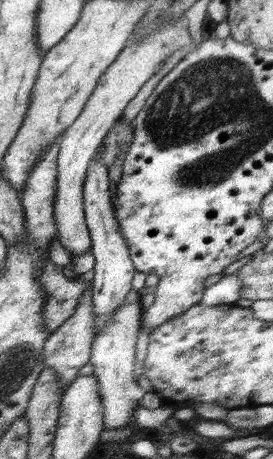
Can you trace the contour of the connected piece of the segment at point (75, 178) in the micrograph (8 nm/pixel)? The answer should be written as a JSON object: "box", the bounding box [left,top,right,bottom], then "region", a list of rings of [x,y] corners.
{"box":[53,21,192,264],"region":[[[169,21],[161,23],[156,29],[147,33],[140,41],[128,41],[123,52],[109,66],[107,72],[103,74],[103,77],[97,83],[96,88],[93,89],[92,96],[88,98],[80,116],[76,118],[76,121],[71,126],[66,128],[64,136],[62,136],[60,152],[58,152],[58,176],[56,198],[53,201],[53,218],[55,218],[58,233],[60,234],[57,240],[69,254],[71,258],[70,264],[72,264],[72,260],[77,258],[77,256],[81,258],[83,254],[89,254],[92,248],[92,238],[88,231],[87,220],[84,218],[84,182],[85,176],[94,162],[94,157],[97,156],[98,150],[101,149],[104,138],[111,132],[112,126],[121,120],[123,110],[135,98],[135,95],[141,90],[143,84],[160,70],[162,62],[169,58],[175,50],[178,51],[179,48],[183,48],[187,44],[192,44],[189,32],[183,26],[176,26],[175,23],[170,23]]]}

